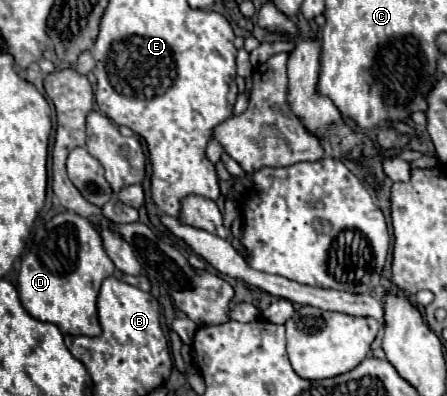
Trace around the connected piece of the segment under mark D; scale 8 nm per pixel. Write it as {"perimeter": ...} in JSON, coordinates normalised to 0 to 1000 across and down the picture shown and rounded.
{"perimeter":[[[143,533],[103,563],[103,598],[49,654],[40,689],[45,760],[72,801],[125,816],[139,841],[215,851],[224,846],[215,750],[228,705],[255,684],[260,674],[237,644],[224,583],[166,533]]]}

